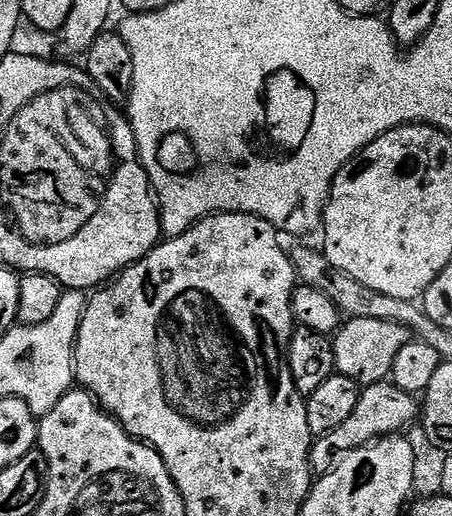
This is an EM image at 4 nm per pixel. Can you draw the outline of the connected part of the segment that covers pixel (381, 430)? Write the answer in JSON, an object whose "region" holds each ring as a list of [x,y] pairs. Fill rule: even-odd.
{"region":[[[386,380],[376,382],[362,389],[359,396],[359,404],[355,404],[355,412],[351,412],[339,428],[335,428],[330,434],[322,434],[314,441],[309,453],[309,467],[314,475],[320,476],[325,473],[330,465],[329,457],[333,450],[338,450],[338,455],[344,456],[350,450],[359,450],[369,442],[374,442],[376,438],[385,438],[388,434],[401,434],[409,425],[416,423],[419,418],[419,402],[416,397],[407,392],[403,392],[398,386],[394,386],[392,381]]]}

